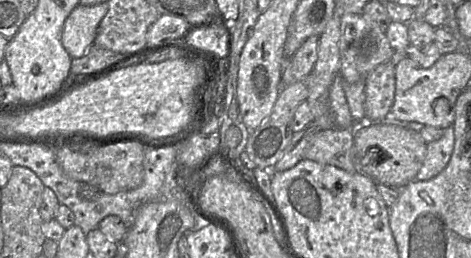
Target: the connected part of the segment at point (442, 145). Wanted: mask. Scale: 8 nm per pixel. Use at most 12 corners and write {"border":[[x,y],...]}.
{"border":[[453,126],[427,143],[423,165],[414,180],[442,172],[454,145]]}

